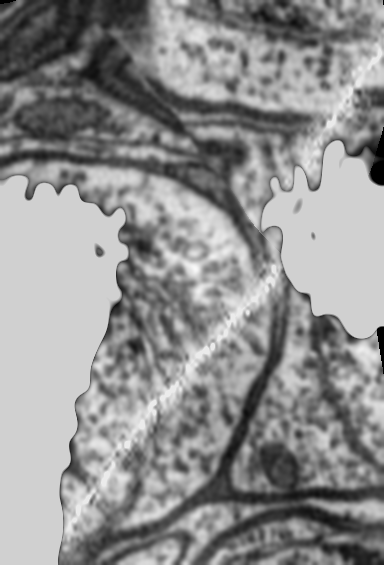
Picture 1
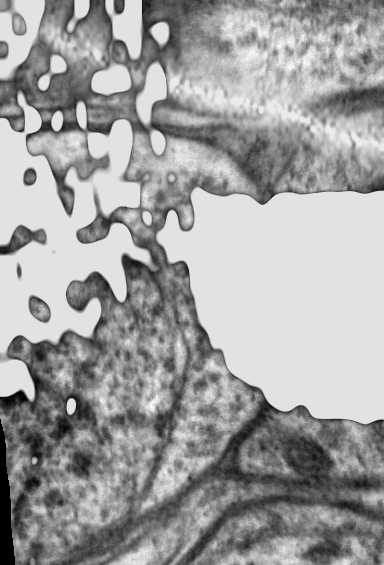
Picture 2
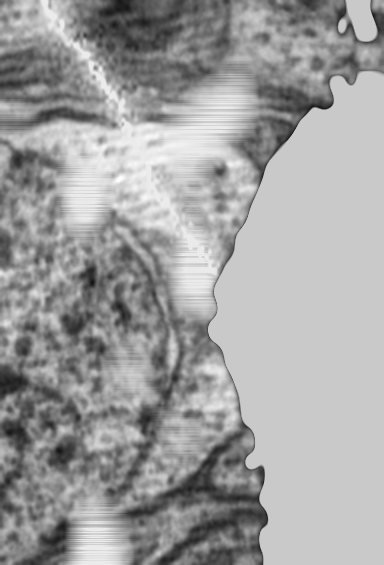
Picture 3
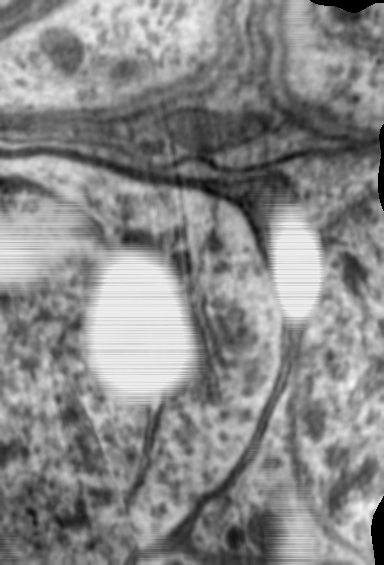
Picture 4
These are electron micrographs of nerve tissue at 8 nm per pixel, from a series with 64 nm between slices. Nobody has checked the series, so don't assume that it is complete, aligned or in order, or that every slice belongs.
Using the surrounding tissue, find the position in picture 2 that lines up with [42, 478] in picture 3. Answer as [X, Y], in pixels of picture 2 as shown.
[62, 484]

